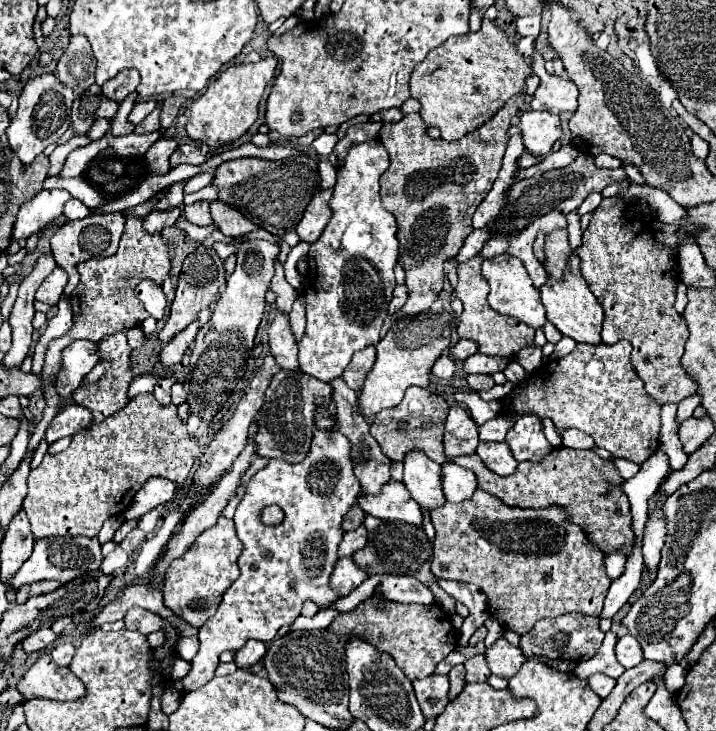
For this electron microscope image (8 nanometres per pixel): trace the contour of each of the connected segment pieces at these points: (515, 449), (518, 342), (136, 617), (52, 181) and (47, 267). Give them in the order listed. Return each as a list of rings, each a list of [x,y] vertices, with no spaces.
[[[524,413],[516,419],[516,425],[506,435],[506,443],[518,461],[542,461],[552,451],[542,433],[542,419],[534,413]]]
[[[458,279],[456,295],[464,303],[464,313],[458,321],[456,333],[462,339],[472,339],[478,345],[478,351],[484,355],[498,355],[498,357],[516,357],[516,353],[534,341],[534,329],[530,329],[526,323],[500,315],[498,311],[492,311],[488,301],[482,301],[482,285],[470,285],[470,279]]]
[[[134,607],[124,617],[124,623],[126,623],[126,629],[140,631],[142,635],[150,635],[150,633],[162,629],[164,619],[160,615],[156,615],[156,613],[150,613],[150,611],[144,611],[140,607]]]
[[[48,177],[44,181],[44,189],[66,189],[70,191],[76,199],[80,199],[86,207],[90,209],[100,209],[104,207],[110,199],[108,195],[100,195],[100,191],[96,191],[92,187],[92,183],[82,181],[82,177],[74,177],[74,179],[62,179],[62,177]]]
[[[40,255],[32,273],[22,279],[20,289],[18,289],[18,299],[14,303],[12,315],[10,315],[10,325],[12,325],[12,349],[4,357],[4,367],[20,367],[24,361],[30,341],[32,341],[32,317],[34,317],[34,293],[44,281],[48,273],[52,273],[56,267],[56,261],[52,255]]]

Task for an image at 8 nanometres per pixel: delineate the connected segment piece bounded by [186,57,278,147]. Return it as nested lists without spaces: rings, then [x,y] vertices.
[[[266,57],[256,63],[242,63],[230,65],[224,69],[208,87],[206,91],[192,101],[186,109],[186,133],[190,139],[206,143],[208,147],[224,147],[230,145],[234,139],[244,135],[258,117],[258,103],[264,95],[266,85],[272,81],[276,73],[276,57]]]

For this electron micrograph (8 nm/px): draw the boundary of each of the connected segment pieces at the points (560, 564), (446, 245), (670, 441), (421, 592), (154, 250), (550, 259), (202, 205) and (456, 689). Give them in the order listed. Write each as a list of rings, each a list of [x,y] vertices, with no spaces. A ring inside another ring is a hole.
[[[476,491],[472,499],[464,503],[446,503],[430,513],[436,529],[432,573],[436,579],[454,579],[460,583],[478,585],[488,597],[488,611],[492,619],[498,619],[504,631],[526,635],[536,621],[544,617],[558,617],[570,611],[598,617],[604,607],[604,597],[610,587],[610,577],[604,567],[604,551],[594,543],[586,543],[586,535],[580,539],[582,527],[568,519],[564,507],[544,509],[516,509],[504,505],[490,493]]]
[[[518,97],[510,99],[492,119],[480,125],[480,129],[456,141],[428,137],[426,125],[418,113],[404,115],[398,123],[384,123],[380,141],[390,153],[390,167],[380,177],[380,197],[384,209],[398,221],[398,263],[406,271],[408,287],[408,301],[392,315],[392,323],[396,323],[398,317],[416,317],[428,311],[438,299],[444,285],[442,263],[460,251],[466,235],[472,231],[472,213],[492,189],[502,167],[508,143],[506,131],[512,117],[518,115],[514,107],[516,99]]]
[[[660,413],[662,425],[660,425],[660,449],[670,457],[672,469],[682,469],[686,463],[684,449],[680,447],[678,439],[678,423],[676,413]]]
[[[382,575],[382,583],[378,591],[382,593],[382,597],[390,601],[434,605],[432,591],[410,575]]]
[[[128,217],[118,251],[112,257],[104,257],[104,259],[92,257],[78,265],[80,283],[70,295],[70,303],[72,303],[72,311],[74,311],[74,325],[70,327],[70,331],[66,335],[62,335],[60,339],[54,339],[48,345],[42,375],[50,377],[52,385],[54,385],[56,373],[60,369],[60,351],[68,343],[72,343],[76,339],[100,341],[112,333],[140,325],[148,317],[148,311],[144,309],[144,305],[140,301],[136,301],[134,287],[142,279],[154,279],[158,285],[162,285],[168,271],[170,271],[170,255],[168,255],[168,247],[162,241],[160,233],[150,235],[142,229],[142,219]]]
[[[562,229],[552,231],[546,237],[546,245],[544,245],[544,253],[546,253],[546,261],[544,267],[548,273],[552,273],[556,279],[560,279],[566,259],[572,253],[572,247],[568,245],[568,233]]]
[[[198,201],[186,207],[186,219],[194,225],[212,225],[210,217],[210,203],[208,201]]]
[[[454,665],[452,667],[452,671],[448,673],[448,677],[450,677],[450,699],[454,699],[460,691],[462,691],[462,687],[464,687],[464,667],[462,665]]]

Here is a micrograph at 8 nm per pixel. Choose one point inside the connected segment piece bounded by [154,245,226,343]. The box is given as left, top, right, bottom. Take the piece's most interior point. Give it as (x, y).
(203, 272)

